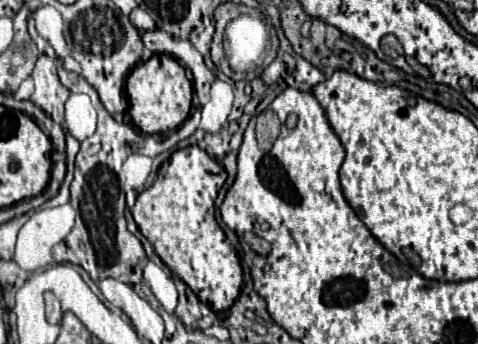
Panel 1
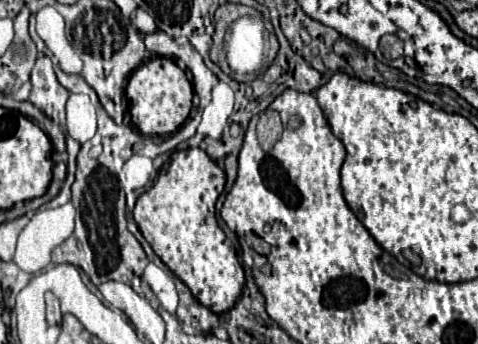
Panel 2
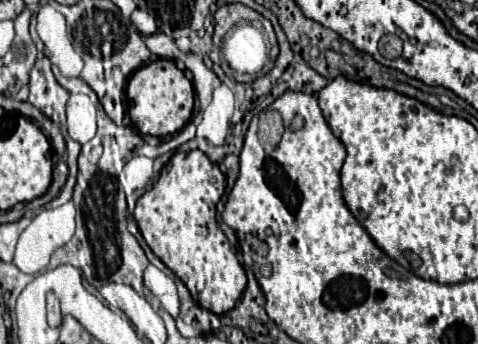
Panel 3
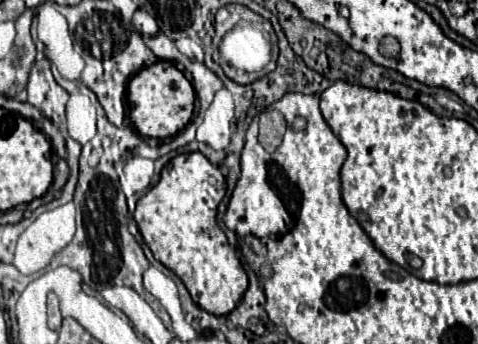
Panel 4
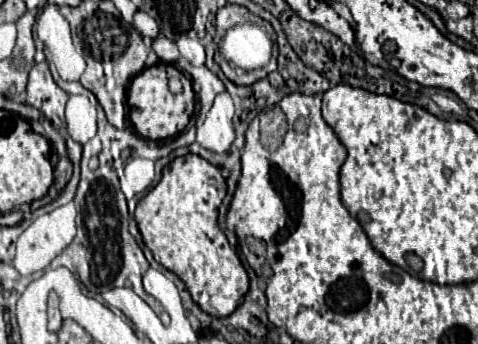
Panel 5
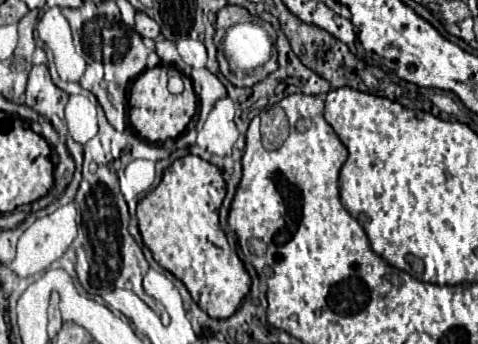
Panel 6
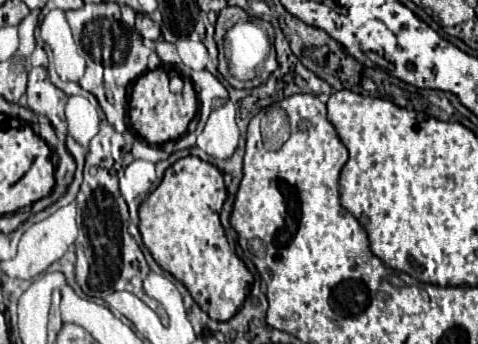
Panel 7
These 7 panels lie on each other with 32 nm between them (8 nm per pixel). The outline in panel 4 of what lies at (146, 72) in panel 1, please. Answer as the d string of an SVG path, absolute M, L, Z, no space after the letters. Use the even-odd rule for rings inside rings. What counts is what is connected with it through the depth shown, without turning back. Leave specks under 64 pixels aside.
M164 60L142 68L128 84L128 116L134 128L146 138L172 138L180 130L184 130L192 118L194 100L196 96L190 80L172 62ZM172 82L178 84L178 90L172 90Z

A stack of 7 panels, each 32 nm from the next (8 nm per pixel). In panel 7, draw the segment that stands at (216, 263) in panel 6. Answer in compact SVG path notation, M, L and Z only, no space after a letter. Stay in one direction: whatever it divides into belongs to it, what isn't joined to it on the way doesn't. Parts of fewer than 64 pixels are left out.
M186 156L164 172L160 186L140 204L140 234L144 246L150 250L158 266L170 272L176 280L180 280L192 294L194 302L216 322L230 320L238 312L238 308L242 306L254 284L250 270L230 248L224 228L220 224L220 212L224 200L226 200L226 186L218 168L214 168L208 162L202 162L196 156Z

